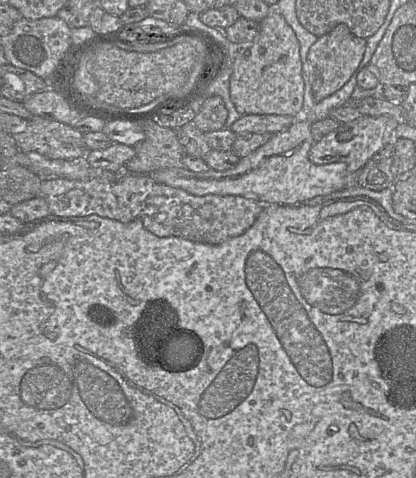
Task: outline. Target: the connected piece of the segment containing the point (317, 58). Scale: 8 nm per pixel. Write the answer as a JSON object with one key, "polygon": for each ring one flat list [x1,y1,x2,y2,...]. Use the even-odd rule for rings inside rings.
{"polygon":[[338,24,318,37,307,55,308,76,315,102,332,95,348,82,359,67,365,49,366,39,355,36,345,24]]}

